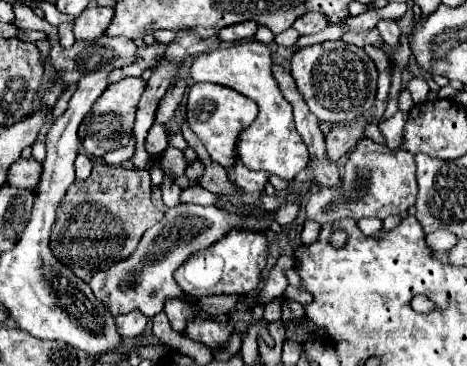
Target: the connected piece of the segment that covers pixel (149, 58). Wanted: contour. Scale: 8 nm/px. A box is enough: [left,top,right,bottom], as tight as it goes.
[108,42,168,82]

